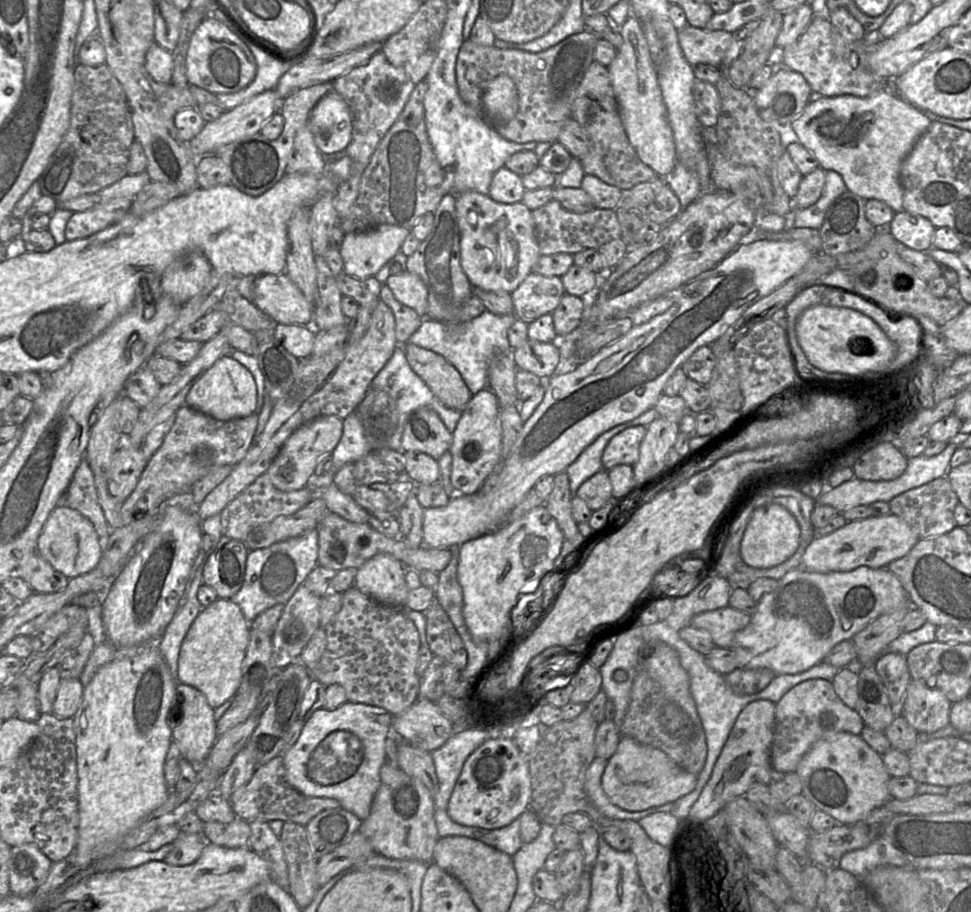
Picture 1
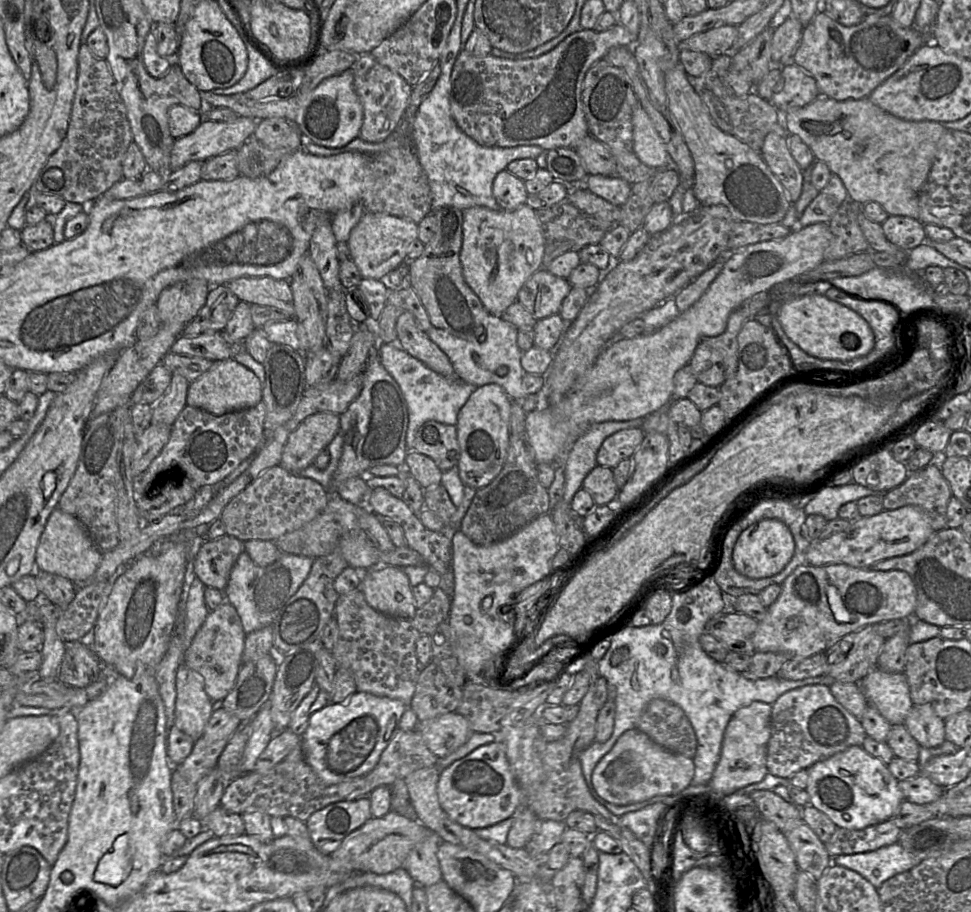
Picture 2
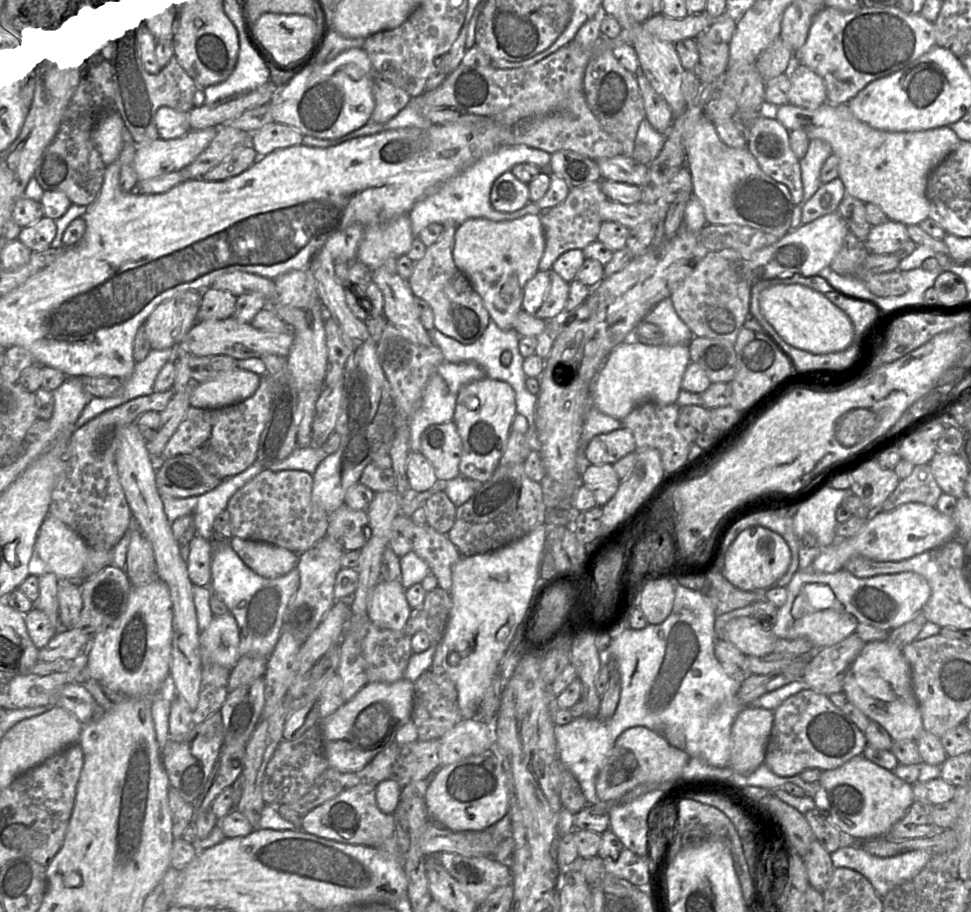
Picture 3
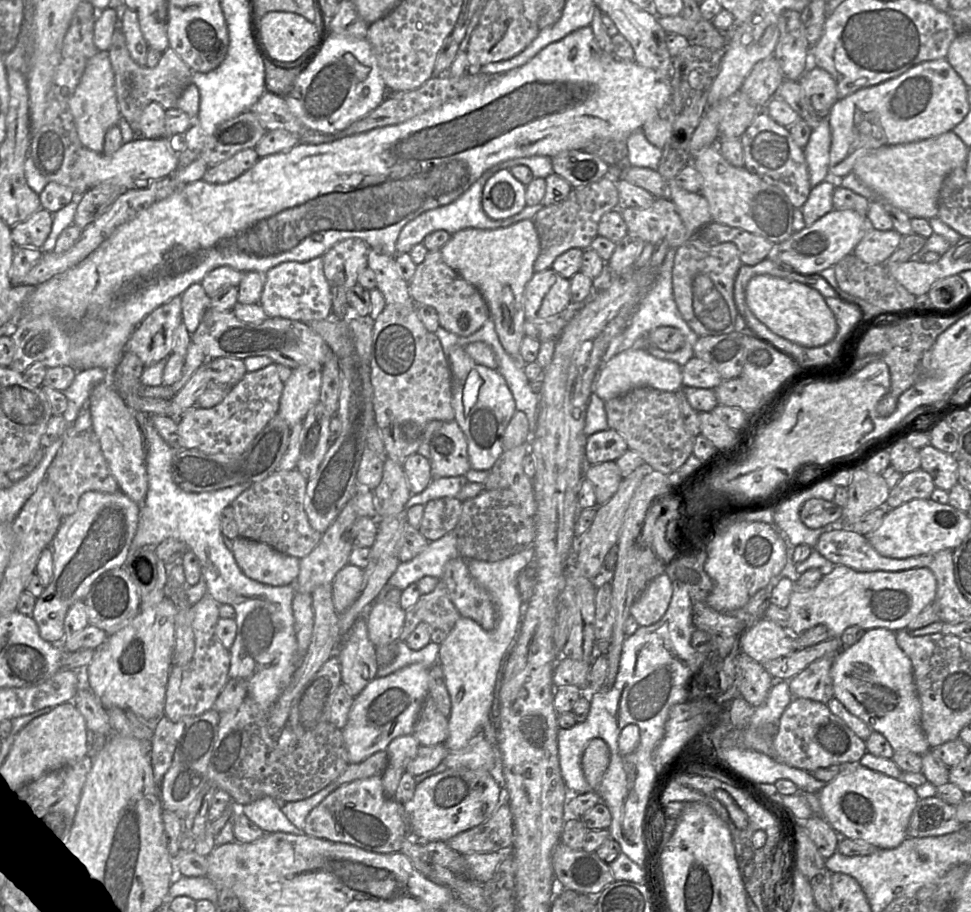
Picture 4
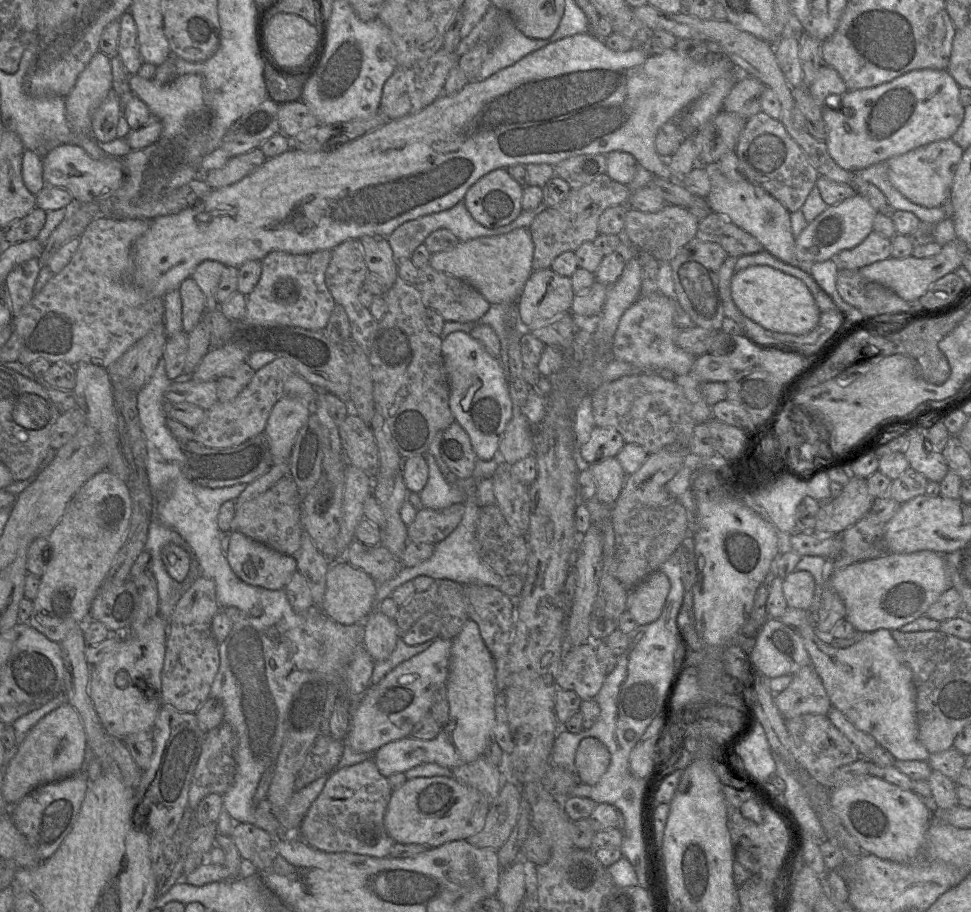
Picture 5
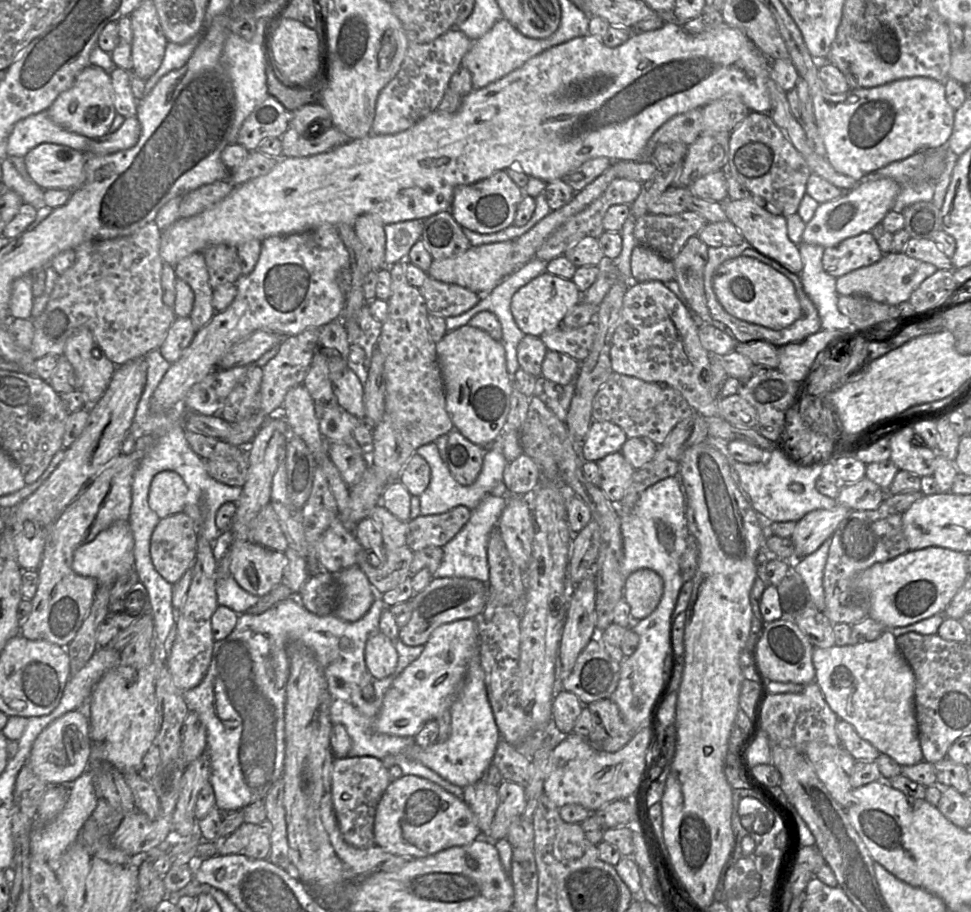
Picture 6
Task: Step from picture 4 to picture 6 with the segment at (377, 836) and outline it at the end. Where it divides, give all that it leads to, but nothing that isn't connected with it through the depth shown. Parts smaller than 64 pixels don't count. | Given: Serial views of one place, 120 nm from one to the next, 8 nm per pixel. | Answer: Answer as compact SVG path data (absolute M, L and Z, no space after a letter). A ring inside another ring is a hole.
M357 756L334 760L332 804L340 833L347 844L360 849L376 846L373 833L376 808L390 783L388 769L376 757Z

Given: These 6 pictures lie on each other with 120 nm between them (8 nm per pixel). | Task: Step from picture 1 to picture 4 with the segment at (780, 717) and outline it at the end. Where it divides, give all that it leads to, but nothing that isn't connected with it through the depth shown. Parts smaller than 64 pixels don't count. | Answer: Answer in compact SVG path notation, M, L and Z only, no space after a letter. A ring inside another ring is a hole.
M794 698L782 714L778 730L773 738L777 759L795 768L813 772L818 768L826 768L842 763L858 763L867 752L866 743L838 716L834 715L827 704L806 699Z

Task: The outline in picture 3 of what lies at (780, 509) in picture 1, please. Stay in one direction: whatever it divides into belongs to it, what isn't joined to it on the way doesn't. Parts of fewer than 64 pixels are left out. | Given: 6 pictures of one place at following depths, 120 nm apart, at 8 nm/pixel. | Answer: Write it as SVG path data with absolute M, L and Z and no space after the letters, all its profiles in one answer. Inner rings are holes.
M749 527L728 547L721 573L740 590L765 590L786 573L790 561L791 551L783 537L765 527Z

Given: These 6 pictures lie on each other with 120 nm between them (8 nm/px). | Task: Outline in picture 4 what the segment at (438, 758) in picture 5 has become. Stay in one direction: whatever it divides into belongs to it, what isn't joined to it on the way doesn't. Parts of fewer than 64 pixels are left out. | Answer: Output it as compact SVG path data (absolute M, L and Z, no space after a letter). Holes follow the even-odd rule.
M532 545L495 562L476 559L467 562L471 576L490 594L498 611L498 623L493 630L486 631L471 618L460 616L440 645L438 662L451 699L448 737L444 743L447 751L467 746L476 735L481 734L484 724L489 720L500 663L506 650L516 641L523 618L523 602L517 588L517 576L533 559ZM412 734L399 736L391 741L385 750L388 764L381 780L387 797L394 798L402 775L406 772L407 764L416 756L420 747Z

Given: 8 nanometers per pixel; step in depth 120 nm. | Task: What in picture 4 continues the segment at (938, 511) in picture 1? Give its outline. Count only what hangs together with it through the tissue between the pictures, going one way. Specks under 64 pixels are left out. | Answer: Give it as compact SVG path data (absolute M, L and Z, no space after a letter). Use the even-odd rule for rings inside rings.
M918 468L904 474L898 484L890 490L886 508L895 509L913 499L930 499L935 488L932 477Z

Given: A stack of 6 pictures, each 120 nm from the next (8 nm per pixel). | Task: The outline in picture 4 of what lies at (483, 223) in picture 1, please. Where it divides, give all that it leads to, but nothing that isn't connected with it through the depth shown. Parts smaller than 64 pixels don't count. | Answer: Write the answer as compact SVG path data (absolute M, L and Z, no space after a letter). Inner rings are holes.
M523 220L501 229L463 229L453 234L440 252L443 261L481 293L503 348L512 357L520 358L522 340L526 336L524 291L535 273L534 263L540 253L533 221Z

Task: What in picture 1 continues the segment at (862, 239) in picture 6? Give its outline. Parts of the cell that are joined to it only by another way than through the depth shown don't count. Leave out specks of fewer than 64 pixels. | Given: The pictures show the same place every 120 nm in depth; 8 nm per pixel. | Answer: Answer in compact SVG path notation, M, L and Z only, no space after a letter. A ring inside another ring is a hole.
M905 211L895 213L888 231L904 246L915 251L933 248L936 227L925 217Z

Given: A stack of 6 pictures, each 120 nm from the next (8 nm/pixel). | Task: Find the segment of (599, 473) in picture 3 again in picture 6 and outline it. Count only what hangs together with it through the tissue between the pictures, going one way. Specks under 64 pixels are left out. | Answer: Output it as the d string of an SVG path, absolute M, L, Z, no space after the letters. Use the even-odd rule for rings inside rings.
M621 452L608 454L597 462L601 476L600 488L615 504L618 504L629 488L635 469Z

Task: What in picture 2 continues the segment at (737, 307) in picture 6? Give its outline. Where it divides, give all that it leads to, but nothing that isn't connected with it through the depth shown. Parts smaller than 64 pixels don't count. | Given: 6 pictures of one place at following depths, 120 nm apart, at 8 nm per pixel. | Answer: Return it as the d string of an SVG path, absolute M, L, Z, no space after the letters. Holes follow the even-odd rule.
M808 294L786 301L780 307L778 320L792 342L819 359L849 361L867 355L874 347L874 334L867 321L825 295Z

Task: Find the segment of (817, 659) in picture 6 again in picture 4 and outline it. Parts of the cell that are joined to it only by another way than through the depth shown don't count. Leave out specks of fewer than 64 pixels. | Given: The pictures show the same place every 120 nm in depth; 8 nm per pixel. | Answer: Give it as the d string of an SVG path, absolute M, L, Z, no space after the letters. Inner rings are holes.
M874 628L871 630L867 630L863 637L857 643L849 647L843 647L839 651L831 667L831 677L833 680L834 697L836 697L840 702L842 702L842 704L853 715L863 720L872 729L872 731L877 731L883 734L895 751L908 751L922 756L923 754L931 750L929 742L922 729L922 704L914 679L912 662L908 658L908 656L903 652L903 650L899 647L895 632L885 628Z

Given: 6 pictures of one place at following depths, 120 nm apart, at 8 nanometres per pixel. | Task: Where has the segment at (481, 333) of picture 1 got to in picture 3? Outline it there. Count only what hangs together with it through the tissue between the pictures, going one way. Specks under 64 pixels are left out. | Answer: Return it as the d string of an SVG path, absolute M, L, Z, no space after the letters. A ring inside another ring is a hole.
M490 320L483 335L474 343L464 344L449 337L438 329L432 329L429 334L441 350L444 360L450 363L474 362L478 364L486 374L486 377L501 380L509 383L515 392L517 412L526 417L528 421L528 431L526 433L531 450L537 448L539 452L538 432L534 424L534 416L537 412L537 395L532 394L526 386L526 374L523 370L524 357L519 350L520 336L515 330L502 330L497 324Z

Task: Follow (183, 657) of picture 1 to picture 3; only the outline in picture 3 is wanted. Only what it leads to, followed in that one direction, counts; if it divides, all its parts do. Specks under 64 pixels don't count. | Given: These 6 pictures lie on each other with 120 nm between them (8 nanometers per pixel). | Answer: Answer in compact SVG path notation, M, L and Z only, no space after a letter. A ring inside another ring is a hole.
M230 612L215 616L209 627L200 633L199 642L203 662L215 662L232 670L240 658L239 627Z

